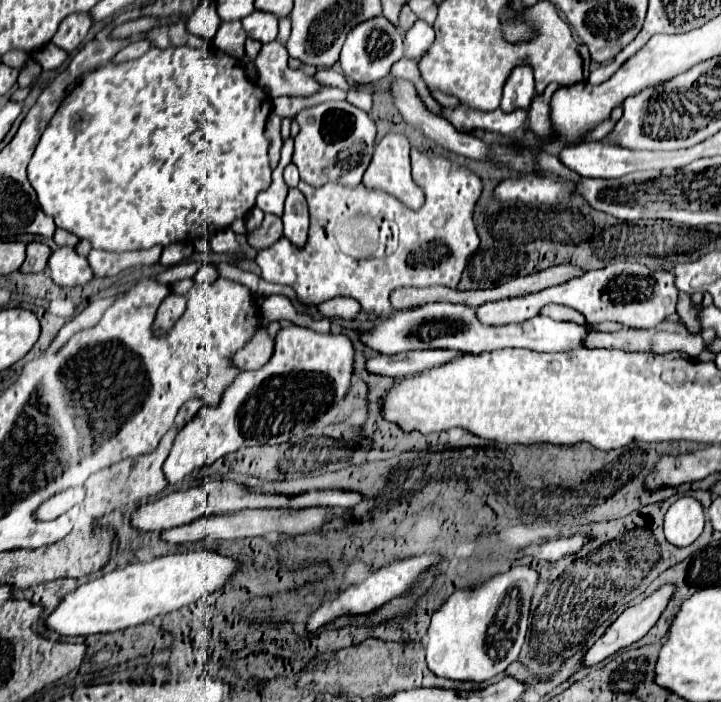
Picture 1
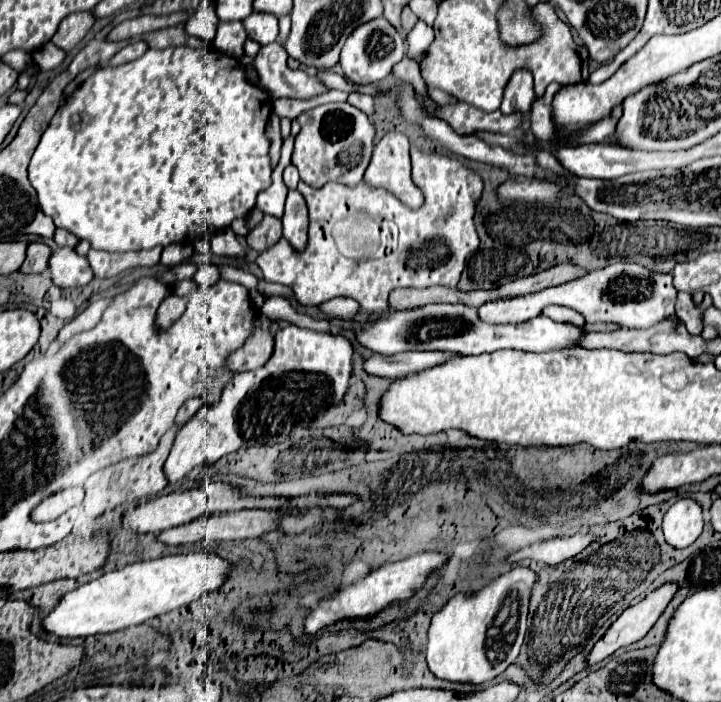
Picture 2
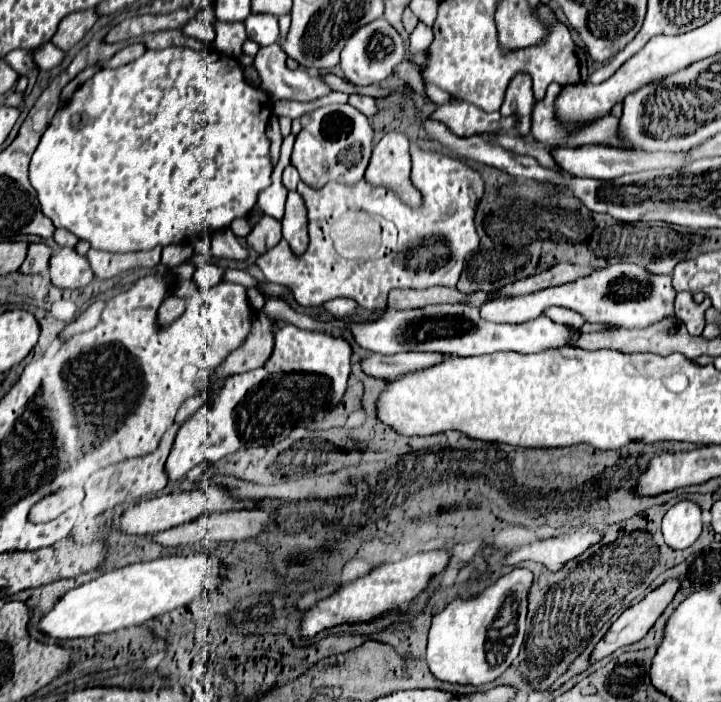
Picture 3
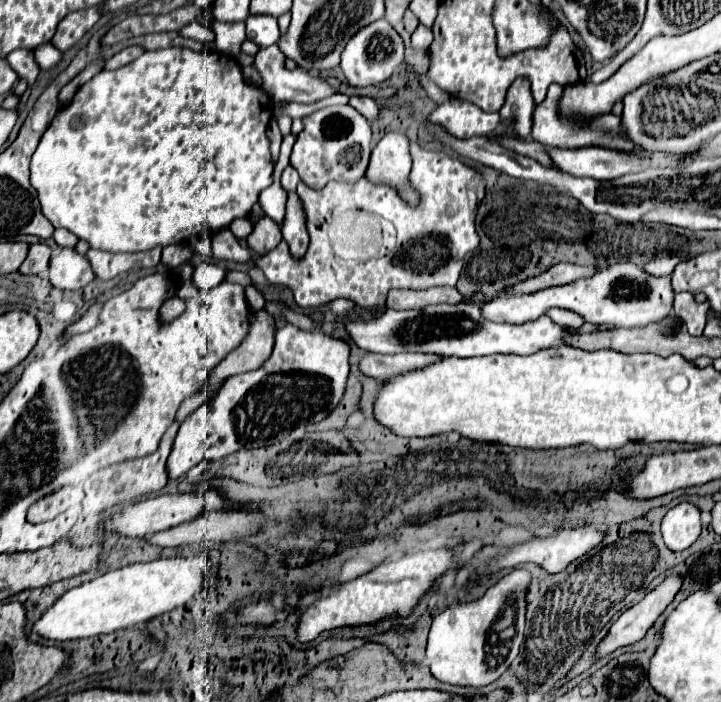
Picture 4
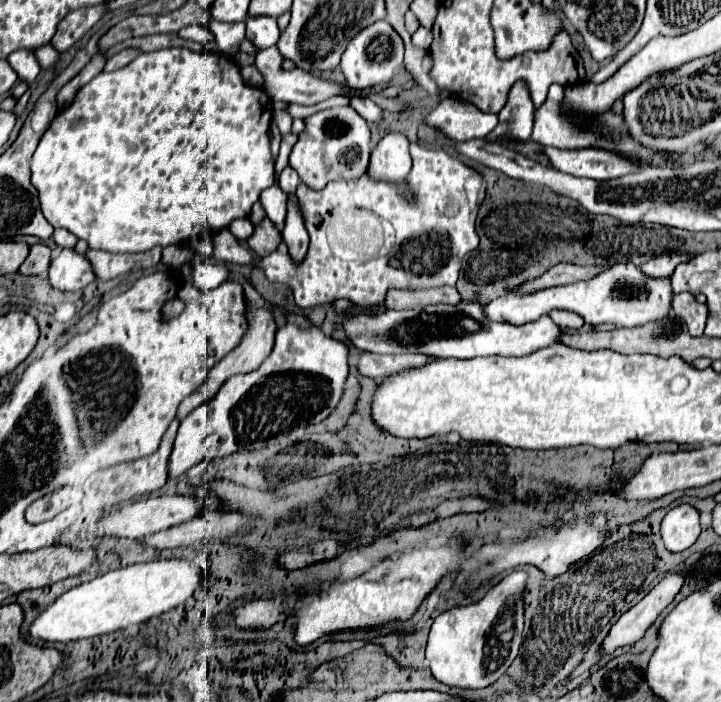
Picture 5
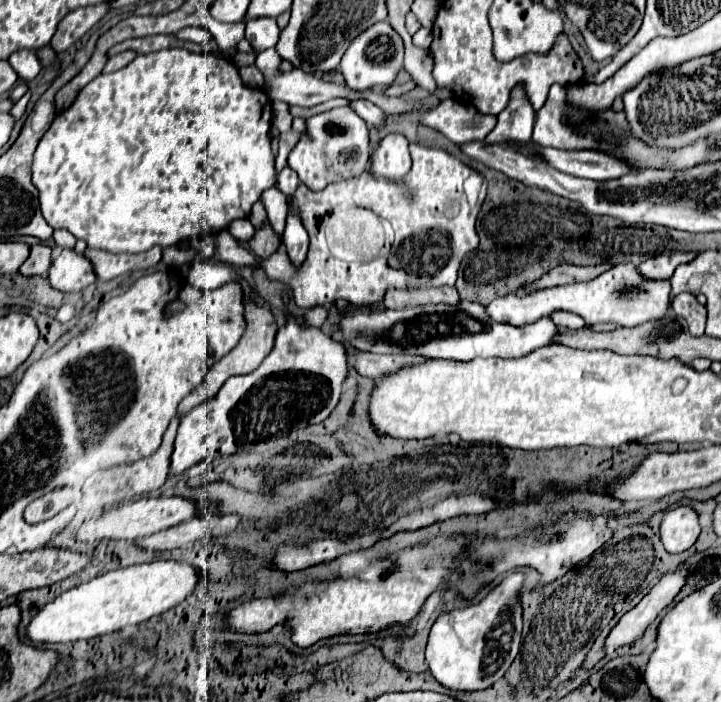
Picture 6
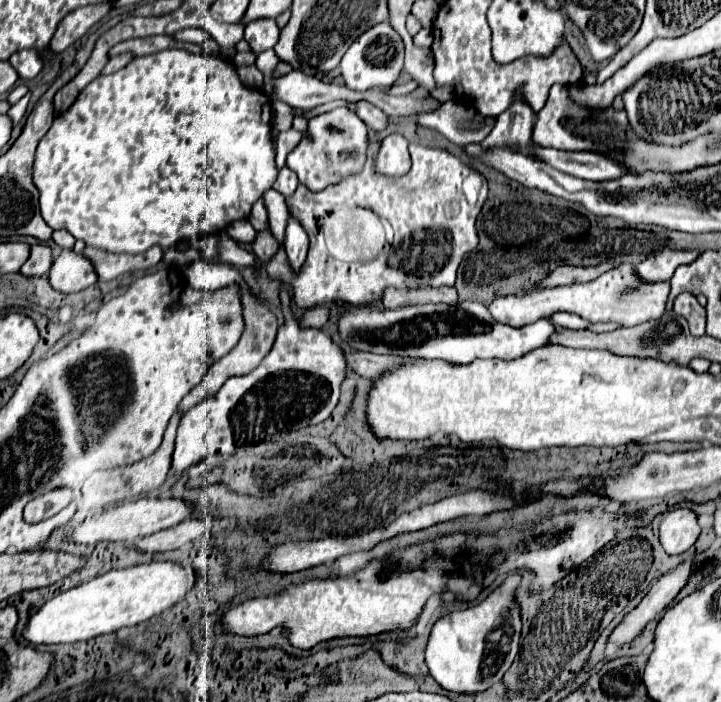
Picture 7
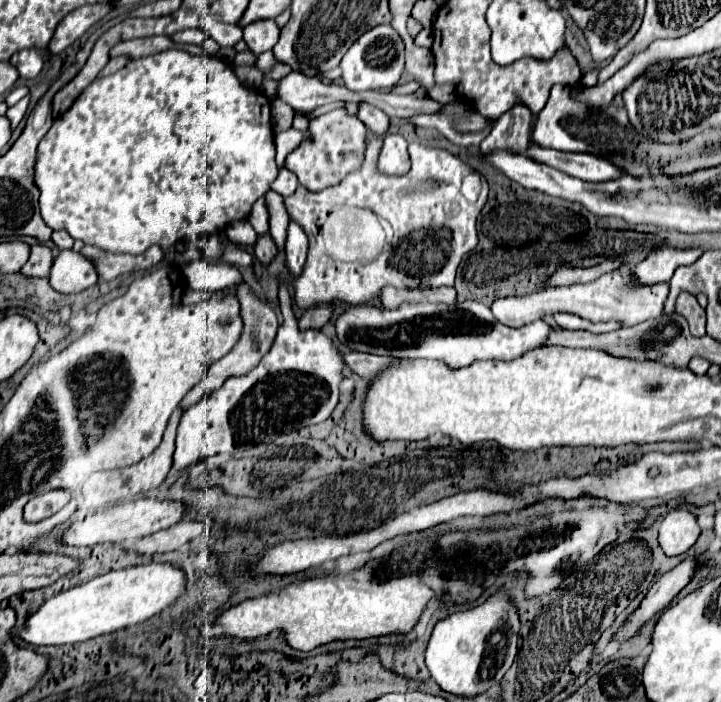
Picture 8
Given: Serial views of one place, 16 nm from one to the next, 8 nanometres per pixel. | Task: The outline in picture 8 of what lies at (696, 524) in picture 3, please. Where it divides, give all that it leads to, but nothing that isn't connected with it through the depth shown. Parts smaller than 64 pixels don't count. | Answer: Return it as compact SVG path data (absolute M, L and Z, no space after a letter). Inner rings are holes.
M672 510L660 522L658 544L666 556L684 554L700 536L700 526L688 510Z

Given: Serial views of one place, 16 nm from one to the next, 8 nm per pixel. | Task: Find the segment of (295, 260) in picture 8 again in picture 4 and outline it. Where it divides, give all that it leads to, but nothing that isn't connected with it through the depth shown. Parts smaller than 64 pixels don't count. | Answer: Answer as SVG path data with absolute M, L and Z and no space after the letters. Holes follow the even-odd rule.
M296 194L288 196L282 238L286 240L292 258L302 258L306 254L308 232L306 232L306 224L304 224L304 210L300 208L300 200L296 200Z

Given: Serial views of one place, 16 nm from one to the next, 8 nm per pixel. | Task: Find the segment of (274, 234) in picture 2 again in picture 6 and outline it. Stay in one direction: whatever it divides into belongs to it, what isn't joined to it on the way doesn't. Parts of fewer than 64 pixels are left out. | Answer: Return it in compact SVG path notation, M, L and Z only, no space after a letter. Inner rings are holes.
M268 222L262 230L256 230L256 236L250 240L250 248L260 260L266 260L268 256L272 256L278 246L280 246L280 242Z

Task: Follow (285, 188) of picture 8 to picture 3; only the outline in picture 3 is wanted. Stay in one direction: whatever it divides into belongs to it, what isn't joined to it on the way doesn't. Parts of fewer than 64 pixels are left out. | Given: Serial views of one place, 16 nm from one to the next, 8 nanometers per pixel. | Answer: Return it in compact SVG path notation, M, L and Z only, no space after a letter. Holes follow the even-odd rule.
M286 166L284 174L282 174L282 184L284 184L284 188L286 188L286 190L296 190L296 184L298 184L298 182L300 182L300 176L298 176L296 168L294 168L294 166Z

